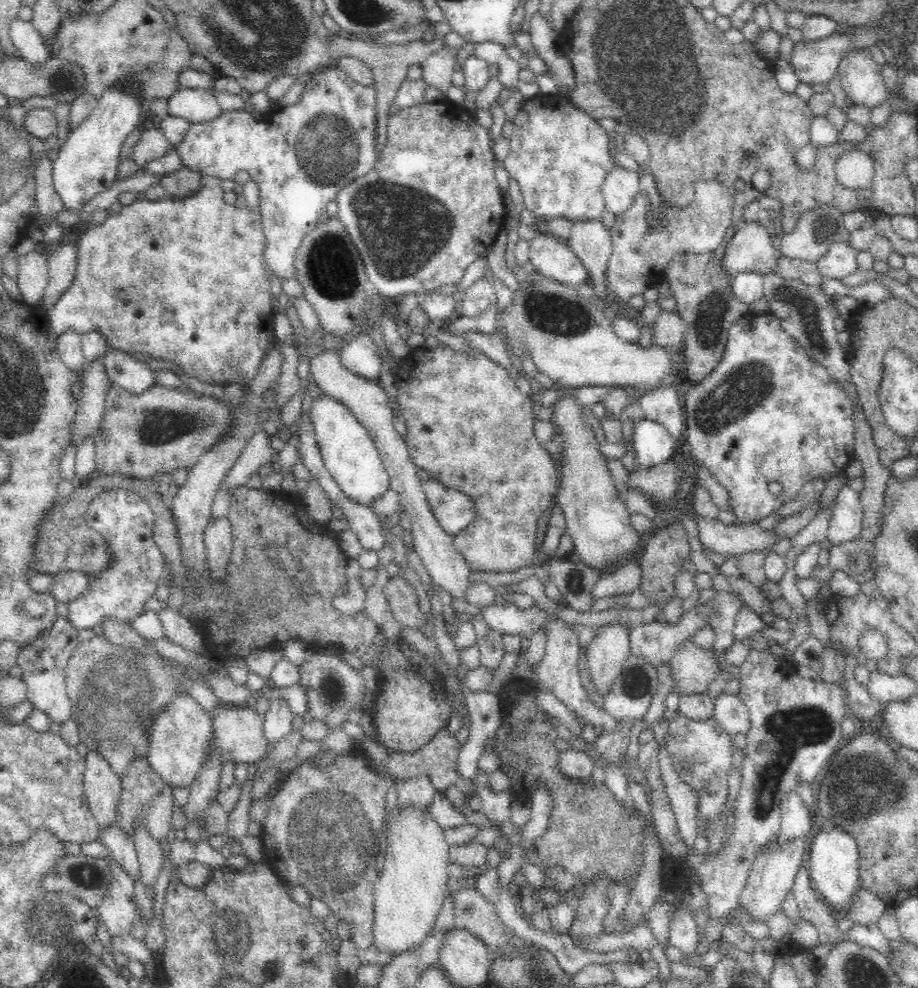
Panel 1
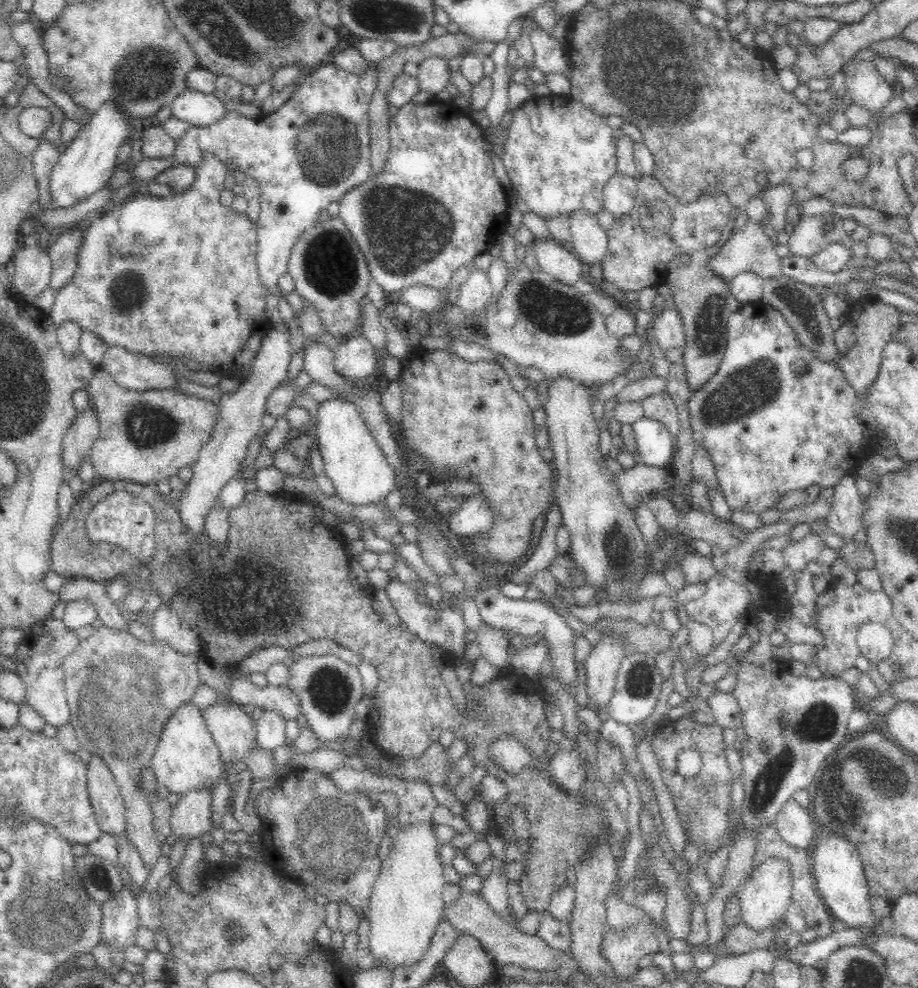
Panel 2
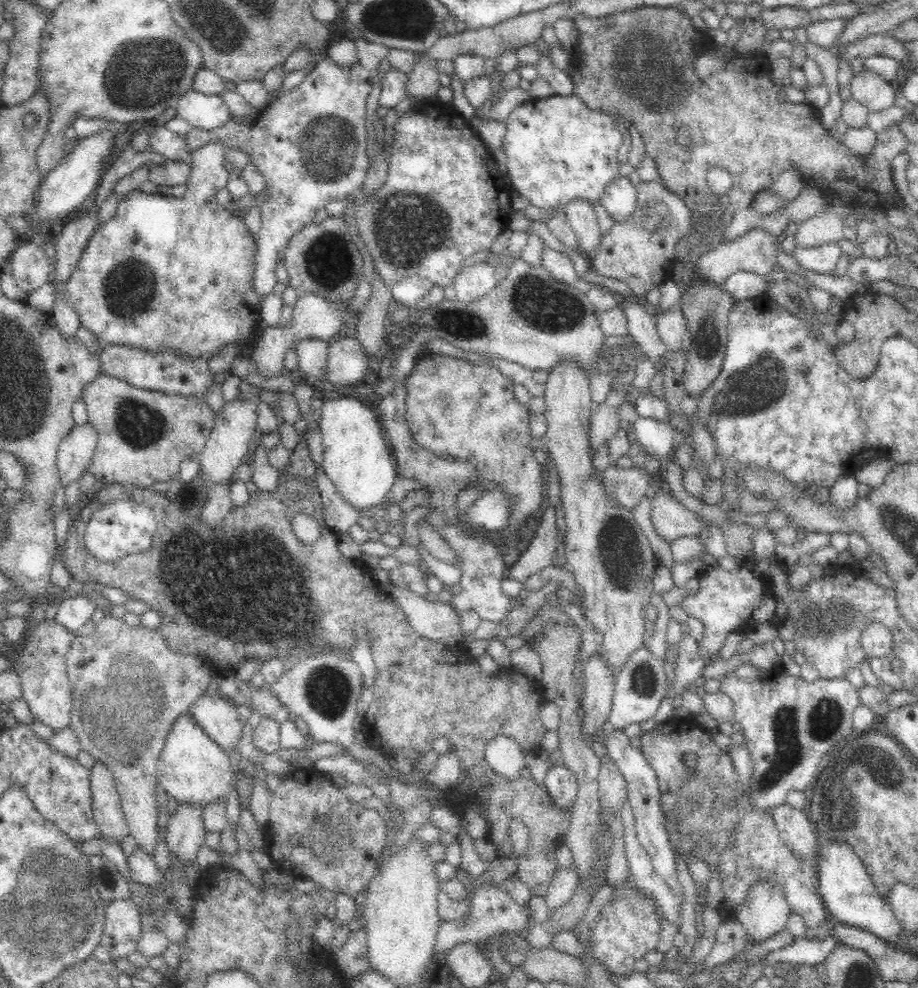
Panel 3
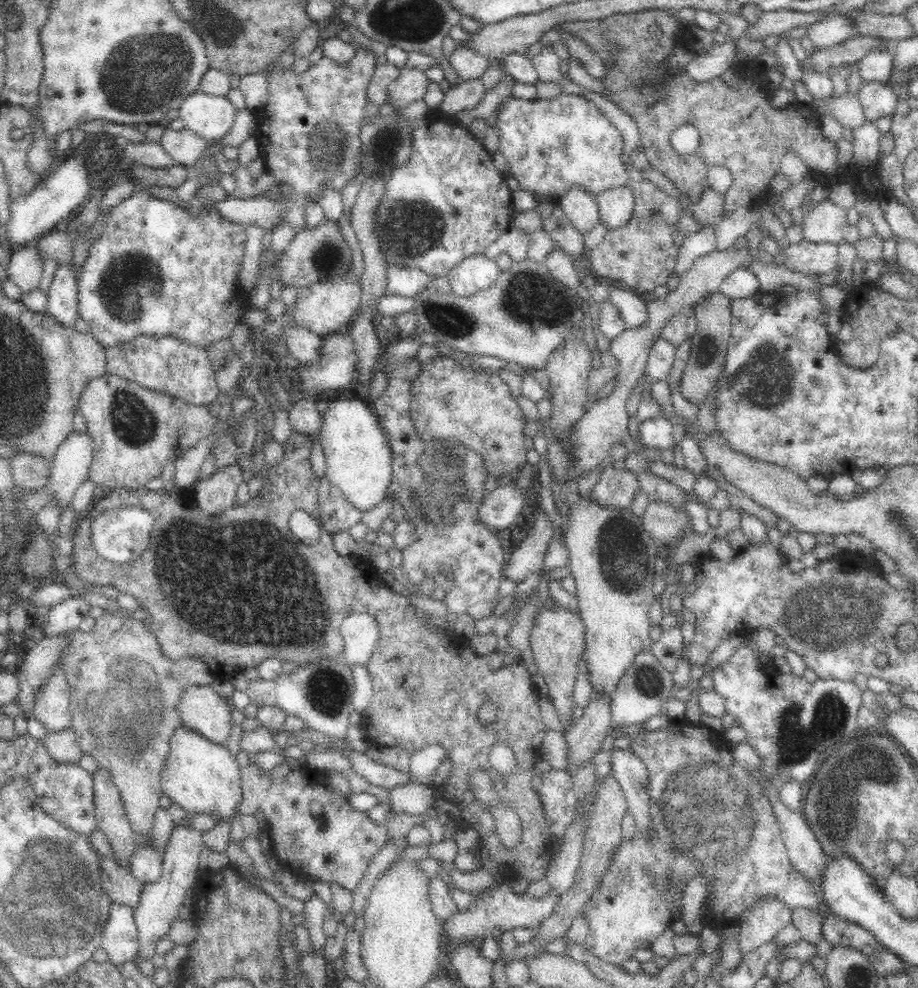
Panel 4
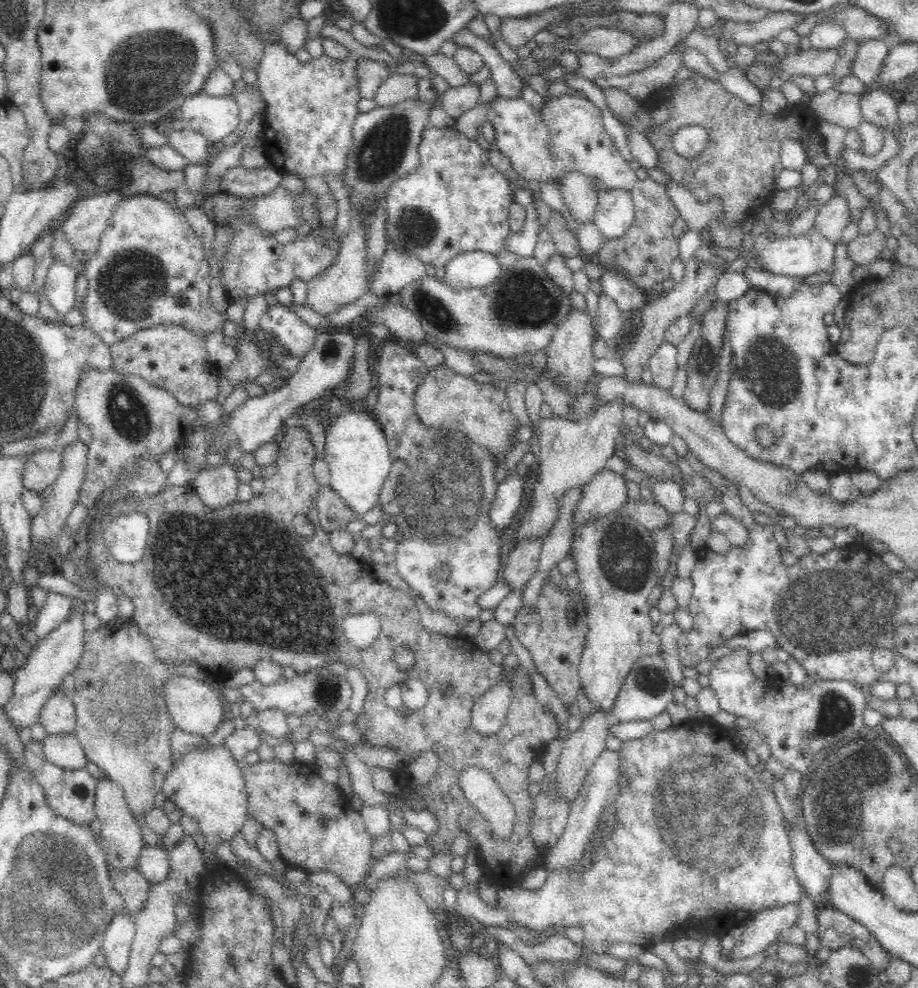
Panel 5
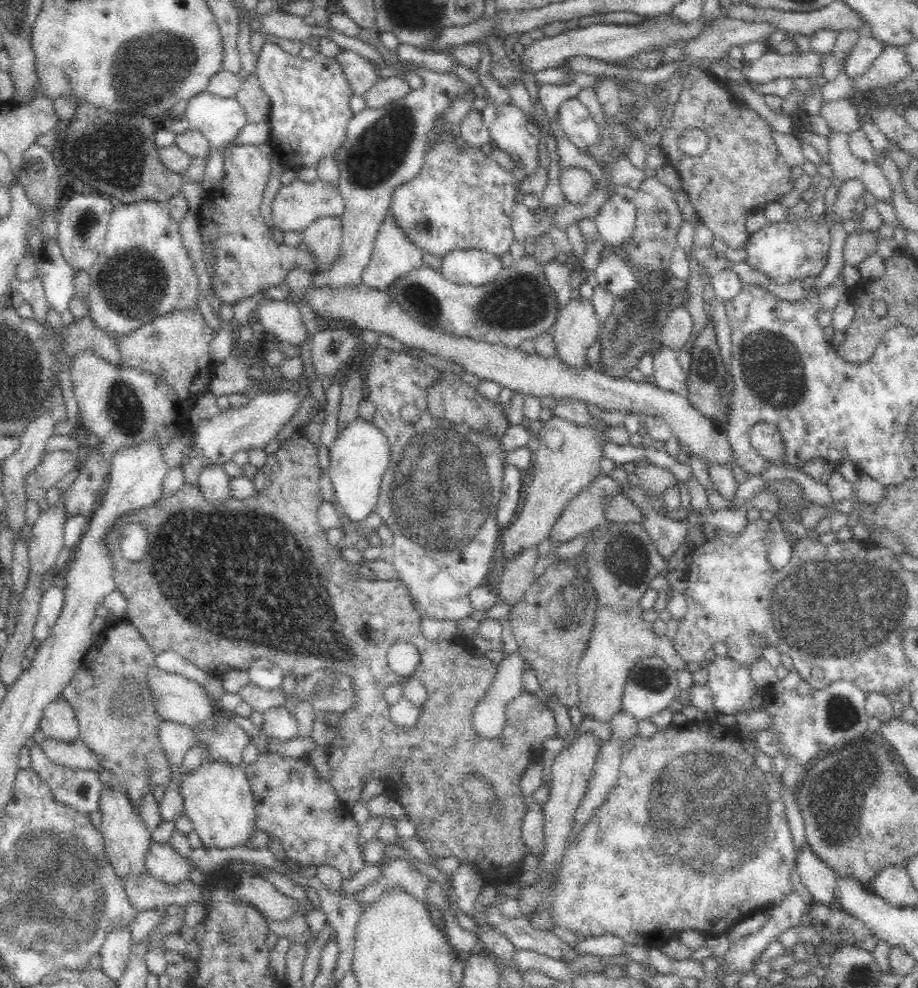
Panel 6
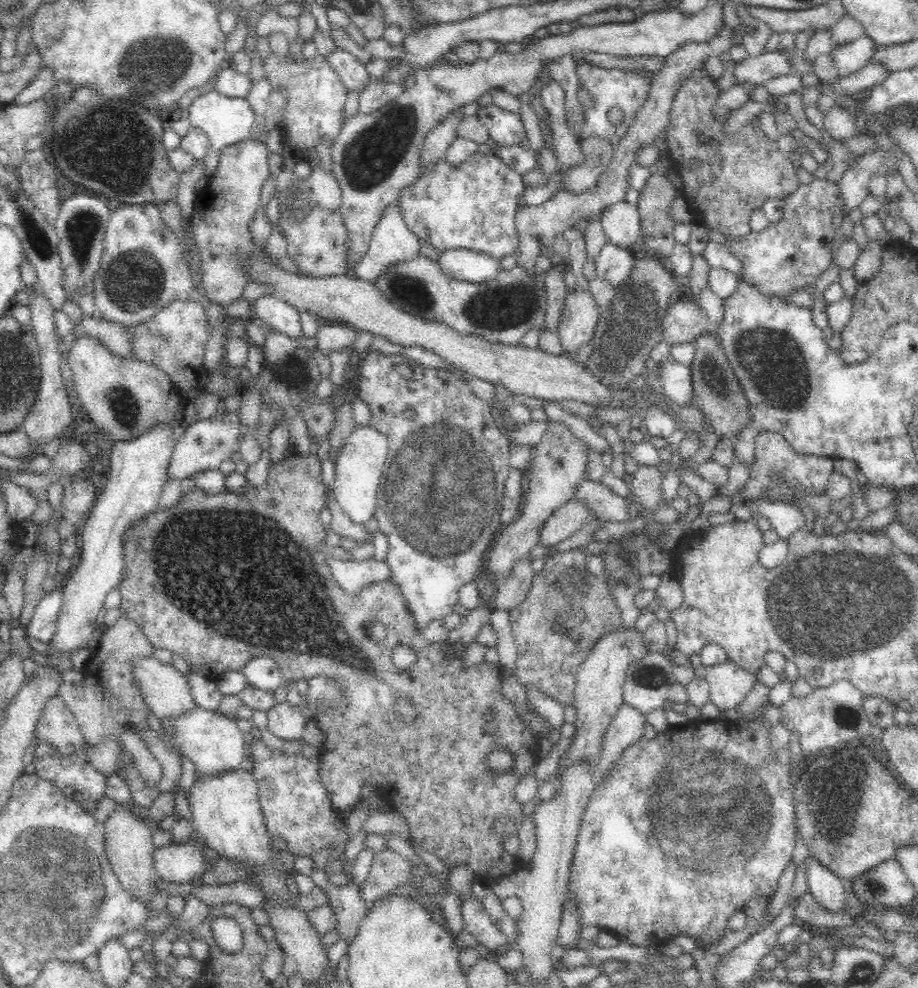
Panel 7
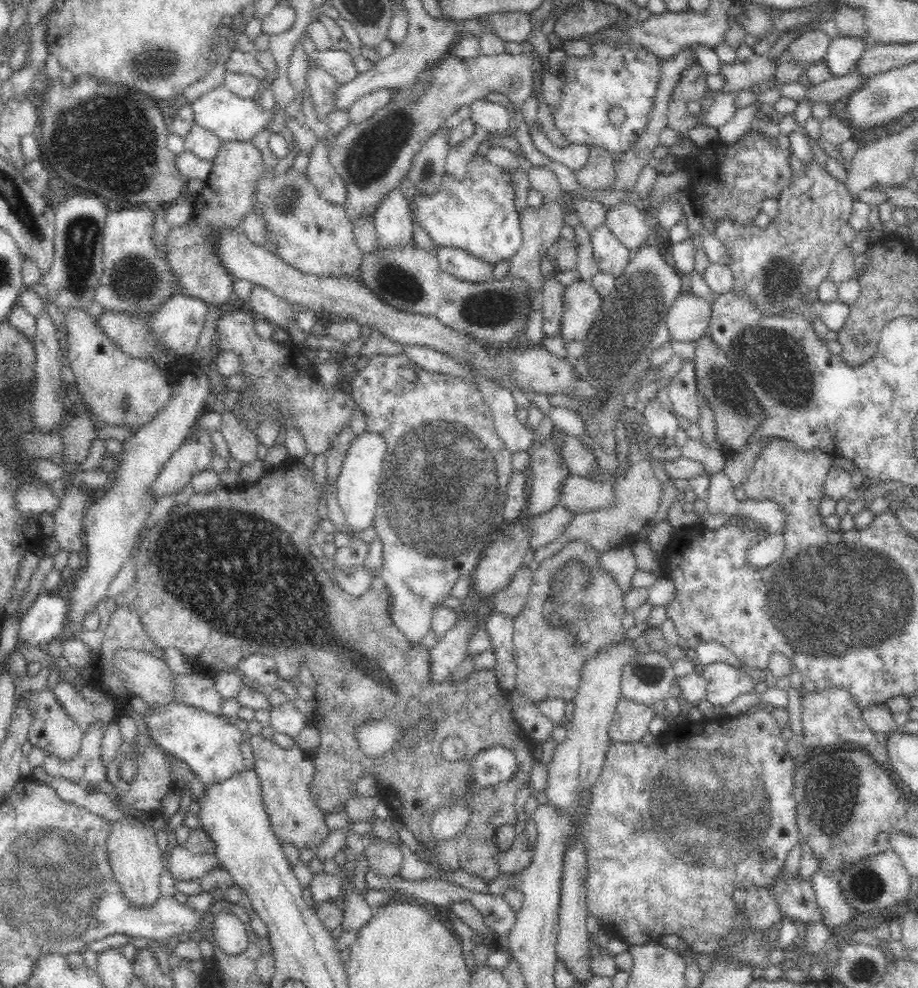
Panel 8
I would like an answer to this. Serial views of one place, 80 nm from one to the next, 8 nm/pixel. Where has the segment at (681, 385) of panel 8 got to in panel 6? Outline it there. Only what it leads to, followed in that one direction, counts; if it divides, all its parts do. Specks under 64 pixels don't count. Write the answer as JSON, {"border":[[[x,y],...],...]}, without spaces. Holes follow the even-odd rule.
{"border":[[[664,347],[656,352],[654,359],[654,367],[652,384],[662,390],[685,394],[687,388],[687,377],[682,373],[679,364],[680,352],[675,349]]]}

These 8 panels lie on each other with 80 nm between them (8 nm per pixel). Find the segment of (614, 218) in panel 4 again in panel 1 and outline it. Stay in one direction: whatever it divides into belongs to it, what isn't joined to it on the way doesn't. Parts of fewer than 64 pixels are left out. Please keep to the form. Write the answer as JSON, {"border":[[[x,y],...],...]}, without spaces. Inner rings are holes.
{"border":[[[613,149],[610,154],[610,170],[606,172],[600,186],[605,211],[614,215],[626,212],[638,192],[639,180],[640,174],[636,170],[624,168],[617,162]]]}

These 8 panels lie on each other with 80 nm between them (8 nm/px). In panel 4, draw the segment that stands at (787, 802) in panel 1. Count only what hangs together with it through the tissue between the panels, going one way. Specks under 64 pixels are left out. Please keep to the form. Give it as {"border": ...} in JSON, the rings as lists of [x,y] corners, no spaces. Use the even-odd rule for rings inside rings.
{"border":[[[772,798],[772,808],[793,867],[820,885],[824,872],[825,850],[820,846],[812,826],[800,810],[786,807],[778,798]]]}

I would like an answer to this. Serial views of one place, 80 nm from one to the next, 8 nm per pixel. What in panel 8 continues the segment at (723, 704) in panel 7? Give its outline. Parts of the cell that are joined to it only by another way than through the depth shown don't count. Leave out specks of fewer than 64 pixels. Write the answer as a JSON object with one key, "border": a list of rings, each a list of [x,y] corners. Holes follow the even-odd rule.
{"border":[[[709,664],[703,667],[702,675],[708,684],[707,701],[714,707],[730,706],[738,697],[752,692],[757,683],[742,665]]]}

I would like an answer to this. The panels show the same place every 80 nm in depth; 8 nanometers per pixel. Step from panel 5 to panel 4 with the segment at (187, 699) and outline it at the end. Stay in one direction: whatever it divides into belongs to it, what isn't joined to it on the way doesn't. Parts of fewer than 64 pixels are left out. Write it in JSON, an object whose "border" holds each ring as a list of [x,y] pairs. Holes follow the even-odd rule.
{"border":[[[210,686],[188,690],[180,704],[180,721],[208,741],[226,747],[234,725],[233,711],[223,697]]]}

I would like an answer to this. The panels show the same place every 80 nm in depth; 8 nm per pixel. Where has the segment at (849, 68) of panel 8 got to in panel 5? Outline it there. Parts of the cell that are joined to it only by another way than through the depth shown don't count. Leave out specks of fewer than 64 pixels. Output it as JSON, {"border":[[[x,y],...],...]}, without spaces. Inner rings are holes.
{"border":[[[883,40],[863,41],[857,48],[851,72],[865,85],[877,82],[877,76],[881,73],[881,68],[889,52],[890,50]]]}

